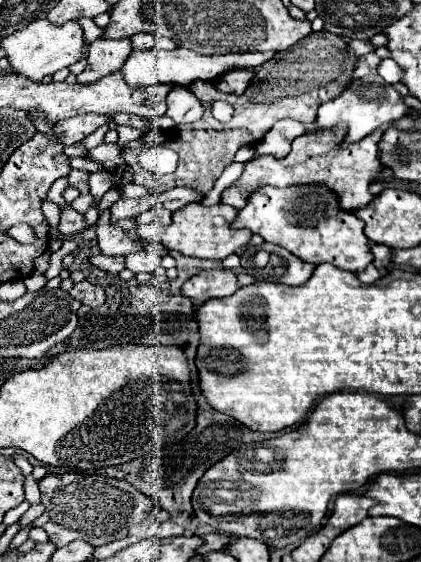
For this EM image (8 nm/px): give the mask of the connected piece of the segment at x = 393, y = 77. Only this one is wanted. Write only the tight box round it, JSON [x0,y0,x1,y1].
[379,59,401,83]

